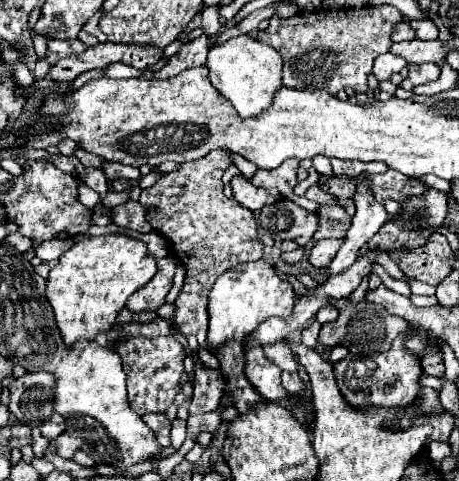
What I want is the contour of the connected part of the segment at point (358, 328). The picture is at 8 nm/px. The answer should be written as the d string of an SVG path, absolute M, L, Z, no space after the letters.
M344 298L344 300L332 300L332 306L338 308L340 316L338 316L336 322L322 326L320 336L318 336L318 342L322 342L324 346L330 346L330 348L332 348L332 346L346 346L352 354L386 352L386 350L392 346L394 338L396 338L396 336L400 334L400 330L402 330L402 332L408 332L408 338L406 338L408 350L412 350L412 352L416 352L416 354L422 354L424 348L426 348L424 342L420 340L420 336L418 336L414 330L410 330L410 326L408 326L406 320L388 314L388 312L386 312L382 306L378 306L378 304L372 304L372 302L366 302L366 300L360 302L360 304L352 304L350 300Z

